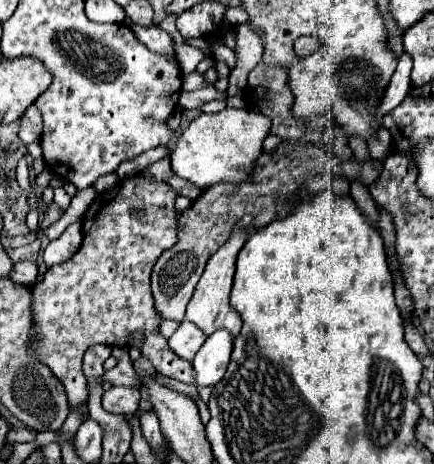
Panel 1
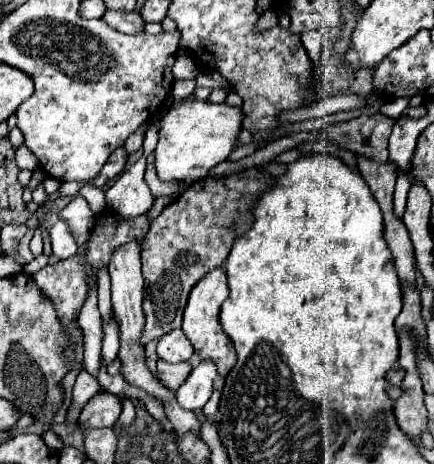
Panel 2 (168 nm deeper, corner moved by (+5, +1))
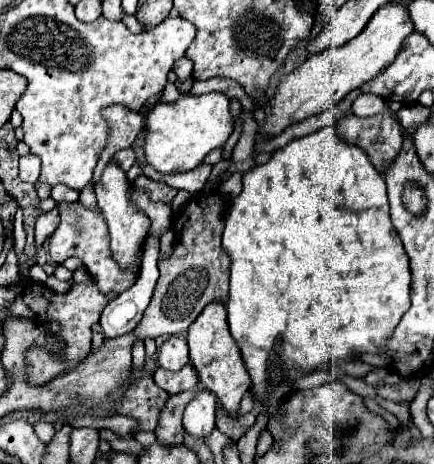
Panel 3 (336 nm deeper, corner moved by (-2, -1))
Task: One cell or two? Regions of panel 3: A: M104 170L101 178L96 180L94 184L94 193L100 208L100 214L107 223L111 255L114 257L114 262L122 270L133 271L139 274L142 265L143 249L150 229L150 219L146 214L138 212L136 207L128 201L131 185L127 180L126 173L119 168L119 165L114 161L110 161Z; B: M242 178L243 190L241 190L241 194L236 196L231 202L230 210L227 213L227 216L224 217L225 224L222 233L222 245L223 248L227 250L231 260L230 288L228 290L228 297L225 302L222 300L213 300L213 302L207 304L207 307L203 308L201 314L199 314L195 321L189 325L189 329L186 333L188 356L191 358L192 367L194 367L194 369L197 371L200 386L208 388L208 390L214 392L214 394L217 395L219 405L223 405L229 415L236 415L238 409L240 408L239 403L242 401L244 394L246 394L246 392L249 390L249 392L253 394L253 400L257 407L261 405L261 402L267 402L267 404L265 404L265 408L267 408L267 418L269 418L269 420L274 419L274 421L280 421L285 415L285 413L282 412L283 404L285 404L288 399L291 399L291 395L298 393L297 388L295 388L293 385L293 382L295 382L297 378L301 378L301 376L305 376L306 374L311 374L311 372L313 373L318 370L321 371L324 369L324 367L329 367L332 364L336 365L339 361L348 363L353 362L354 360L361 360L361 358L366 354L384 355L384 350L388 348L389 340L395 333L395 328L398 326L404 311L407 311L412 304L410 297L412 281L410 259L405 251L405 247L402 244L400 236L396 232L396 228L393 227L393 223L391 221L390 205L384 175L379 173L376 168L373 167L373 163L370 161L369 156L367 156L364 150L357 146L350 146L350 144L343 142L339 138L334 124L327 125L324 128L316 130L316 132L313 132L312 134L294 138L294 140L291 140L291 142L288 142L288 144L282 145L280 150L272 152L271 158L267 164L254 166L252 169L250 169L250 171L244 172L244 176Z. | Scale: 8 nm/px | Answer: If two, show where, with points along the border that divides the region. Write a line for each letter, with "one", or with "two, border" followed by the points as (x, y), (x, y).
A: one
B: two, border (225, 302), (228, 331), (237, 345), (242, 363), (250, 378), (249, 389)

